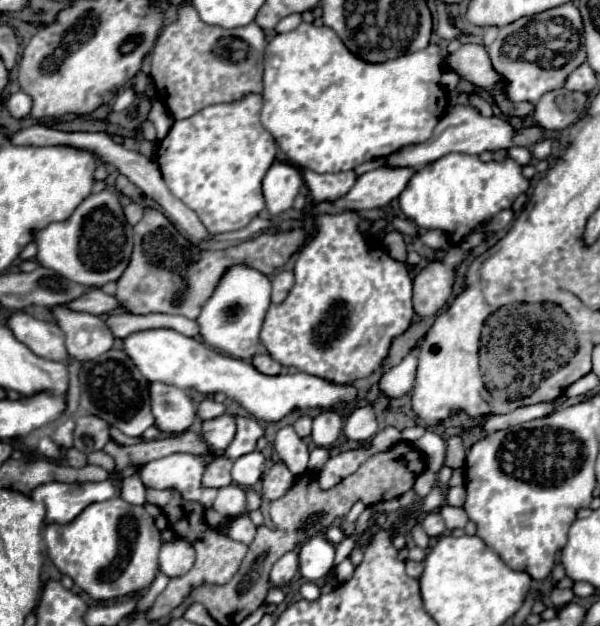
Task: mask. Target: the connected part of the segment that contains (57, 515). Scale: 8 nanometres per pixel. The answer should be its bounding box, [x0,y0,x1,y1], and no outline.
[30,480,118,524]

